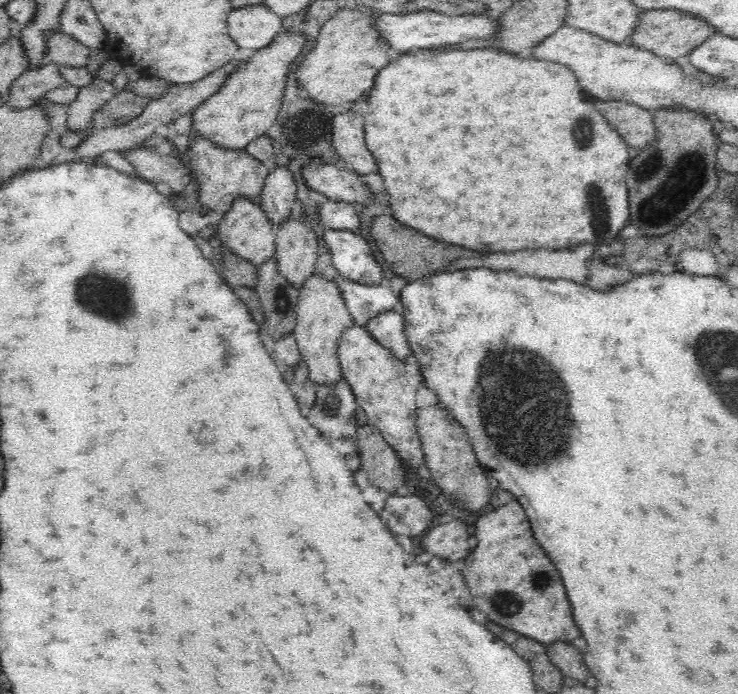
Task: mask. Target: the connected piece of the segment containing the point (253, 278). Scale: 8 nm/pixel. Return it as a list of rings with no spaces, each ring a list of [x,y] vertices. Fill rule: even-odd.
[[[224,250],[221,264],[214,260],[214,266],[231,287],[248,287],[249,289],[257,287],[258,269],[256,266],[232,252]]]

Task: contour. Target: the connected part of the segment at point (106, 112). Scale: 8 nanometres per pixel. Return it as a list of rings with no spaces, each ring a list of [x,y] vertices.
[[[122,89],[94,113],[93,126],[98,129],[111,126],[116,118],[122,118],[122,116],[128,119],[136,118],[142,114],[152,99],[154,98],[140,96],[133,90]]]

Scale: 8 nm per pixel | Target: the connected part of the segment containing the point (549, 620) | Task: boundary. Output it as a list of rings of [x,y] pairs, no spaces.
[[[514,498],[508,504],[504,504],[502,508],[482,516],[476,522],[478,546],[476,546],[476,550],[471,550],[470,556],[464,560],[466,566],[464,566],[462,574],[466,578],[466,584],[470,586],[470,592],[474,596],[476,606],[492,622],[506,626],[506,628],[519,632],[528,638],[536,639],[545,646],[556,642],[556,640],[570,642],[574,638],[580,638],[580,630],[572,618],[572,606],[568,602],[566,588],[562,584],[562,578],[560,578],[556,566],[550,562],[546,552],[536,542],[526,514],[523,506]]]

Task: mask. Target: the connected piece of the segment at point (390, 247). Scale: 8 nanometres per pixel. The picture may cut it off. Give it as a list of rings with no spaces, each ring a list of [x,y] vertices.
[[[384,213],[381,216],[374,216],[369,223],[369,236],[372,238],[372,246],[377,252],[382,252],[384,258],[383,266],[389,273],[399,275],[407,283],[432,274],[440,268],[446,266],[458,258],[472,258],[478,256],[476,252],[470,250],[460,250],[460,246],[448,246],[444,242],[432,242],[432,238],[410,230],[410,227],[401,225],[391,214]]]

